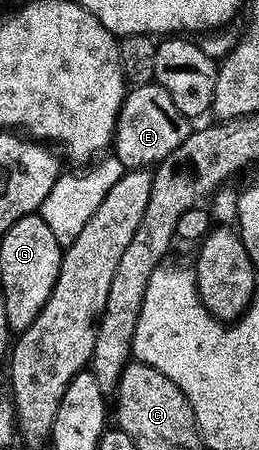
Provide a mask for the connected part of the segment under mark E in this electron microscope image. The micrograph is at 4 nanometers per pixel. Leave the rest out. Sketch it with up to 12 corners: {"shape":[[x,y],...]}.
{"shape":[[158,84],[132,85],[119,109],[113,154],[151,168],[192,123]]}

